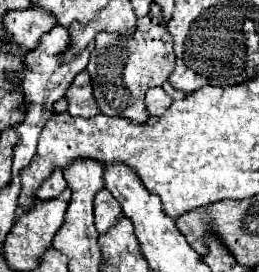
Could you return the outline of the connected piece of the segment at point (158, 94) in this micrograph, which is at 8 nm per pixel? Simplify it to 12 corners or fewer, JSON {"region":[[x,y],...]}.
{"region":[[162,88],[146,92],[146,110],[152,116],[162,116],[172,98]]}

